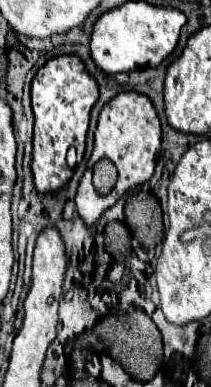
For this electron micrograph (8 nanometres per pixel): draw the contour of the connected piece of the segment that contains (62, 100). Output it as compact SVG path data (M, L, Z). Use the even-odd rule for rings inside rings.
M75 54L55 56L45 62L33 82L31 100L35 112L35 138L33 138L33 180L37 192L55 192L63 188L73 170L65 162L65 154L71 146L77 148L77 156L83 158L85 134L89 126L89 112L99 98L99 86L87 72L81 58Z

